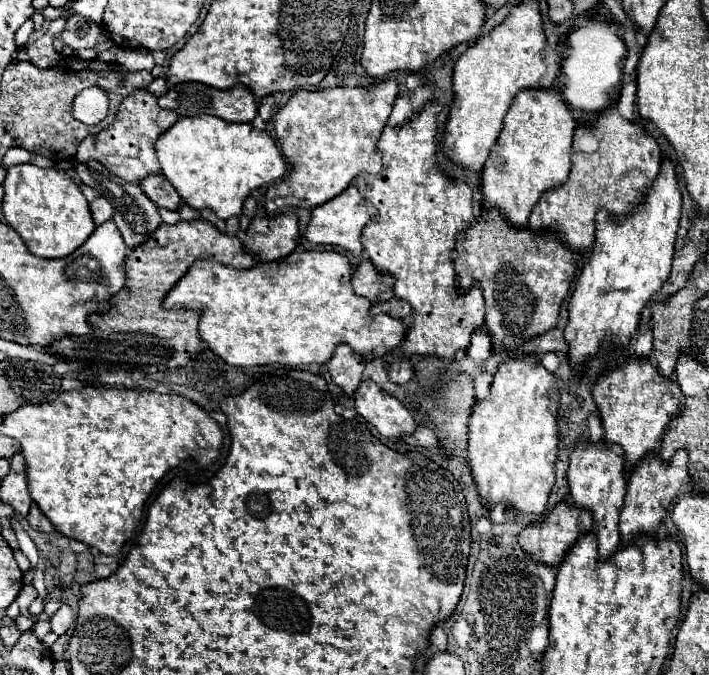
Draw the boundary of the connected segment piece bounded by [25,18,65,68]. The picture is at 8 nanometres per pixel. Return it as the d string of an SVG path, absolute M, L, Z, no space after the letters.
M57 18L49 24L45 36L41 36L37 42L29 44L25 50L29 54L29 60L35 62L35 66L45 68L45 66L55 66L57 60L61 58L61 54L53 48L53 38L55 34L59 34L59 30L63 30L65 26L65 18Z

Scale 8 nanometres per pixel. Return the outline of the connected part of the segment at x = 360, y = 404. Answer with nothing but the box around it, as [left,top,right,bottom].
[355,380,417,442]

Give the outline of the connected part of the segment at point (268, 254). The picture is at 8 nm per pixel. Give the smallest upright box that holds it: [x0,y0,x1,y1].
[243,212,299,262]

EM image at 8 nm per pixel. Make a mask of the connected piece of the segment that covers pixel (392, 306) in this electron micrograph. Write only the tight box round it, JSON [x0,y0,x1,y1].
[371,298,411,318]

